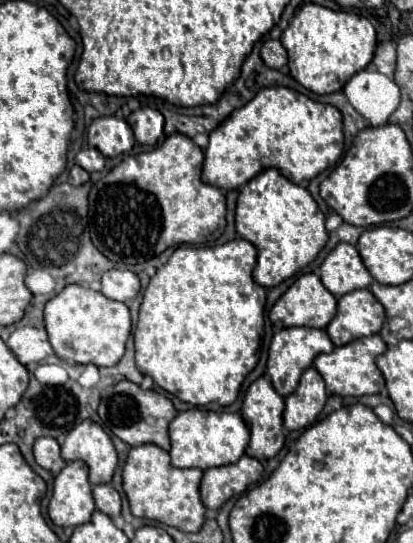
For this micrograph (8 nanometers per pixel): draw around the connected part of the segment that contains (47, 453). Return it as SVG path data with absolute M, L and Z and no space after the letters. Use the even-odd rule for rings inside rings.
M37 438L33 444L33 454L39 466L45 470L51 470L53 474L61 472L65 468L65 460L61 458L61 448L55 438Z

